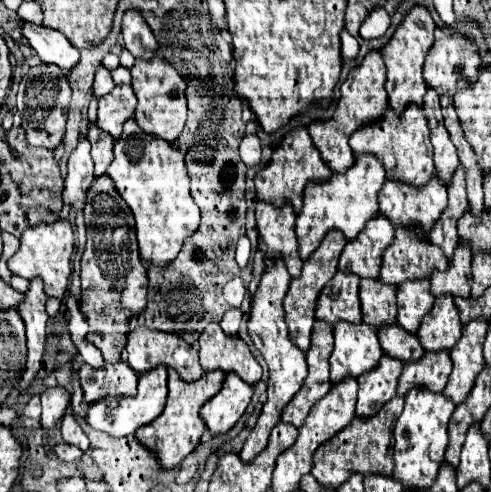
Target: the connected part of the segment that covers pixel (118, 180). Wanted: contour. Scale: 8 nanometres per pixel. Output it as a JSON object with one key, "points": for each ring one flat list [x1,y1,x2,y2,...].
{"points":[[131,118,123,126,123,136,115,140,113,162,109,164,107,174,115,180,115,188,135,216,135,232,141,256,151,264,167,266,179,254,183,242,199,226,199,208,189,194,183,152,159,136,145,134,137,120]]}

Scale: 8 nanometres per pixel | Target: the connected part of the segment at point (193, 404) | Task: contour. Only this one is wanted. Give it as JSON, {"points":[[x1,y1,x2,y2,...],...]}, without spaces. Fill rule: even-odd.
{"points":[[169,370,169,398,167,398,165,410,153,422,145,424,143,428,139,428,135,432,135,436,141,444,145,444,153,452,157,452,163,468,173,468,173,466,181,464,185,460,185,456,189,456,195,450,195,446,199,444,201,434,205,430,203,418,199,416,199,408,211,396,215,396,215,392,221,390,223,380,225,380,223,372,203,372,203,376,199,380,187,384,185,380,179,380,179,374,175,370]]}

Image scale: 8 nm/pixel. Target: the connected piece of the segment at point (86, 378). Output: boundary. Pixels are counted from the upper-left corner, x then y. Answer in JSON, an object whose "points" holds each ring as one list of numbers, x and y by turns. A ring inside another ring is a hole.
{"points":[[119,360,119,364,105,364,101,368,89,368,89,364,81,364,79,380,85,392,83,402,87,404,103,396,133,396,137,392,137,376,123,360]]}

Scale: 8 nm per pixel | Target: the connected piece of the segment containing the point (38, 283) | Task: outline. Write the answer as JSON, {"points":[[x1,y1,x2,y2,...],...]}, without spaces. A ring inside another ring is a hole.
{"points":[[39,278,29,280,29,290,23,294,21,304,17,306,27,328,27,348,29,348,27,370,23,374,23,382,19,384,19,392,27,390,37,370,41,368,41,356,43,356,43,346,45,346,45,336,47,336,45,324,49,320,45,312,45,300,47,296,43,292,43,280]]}

